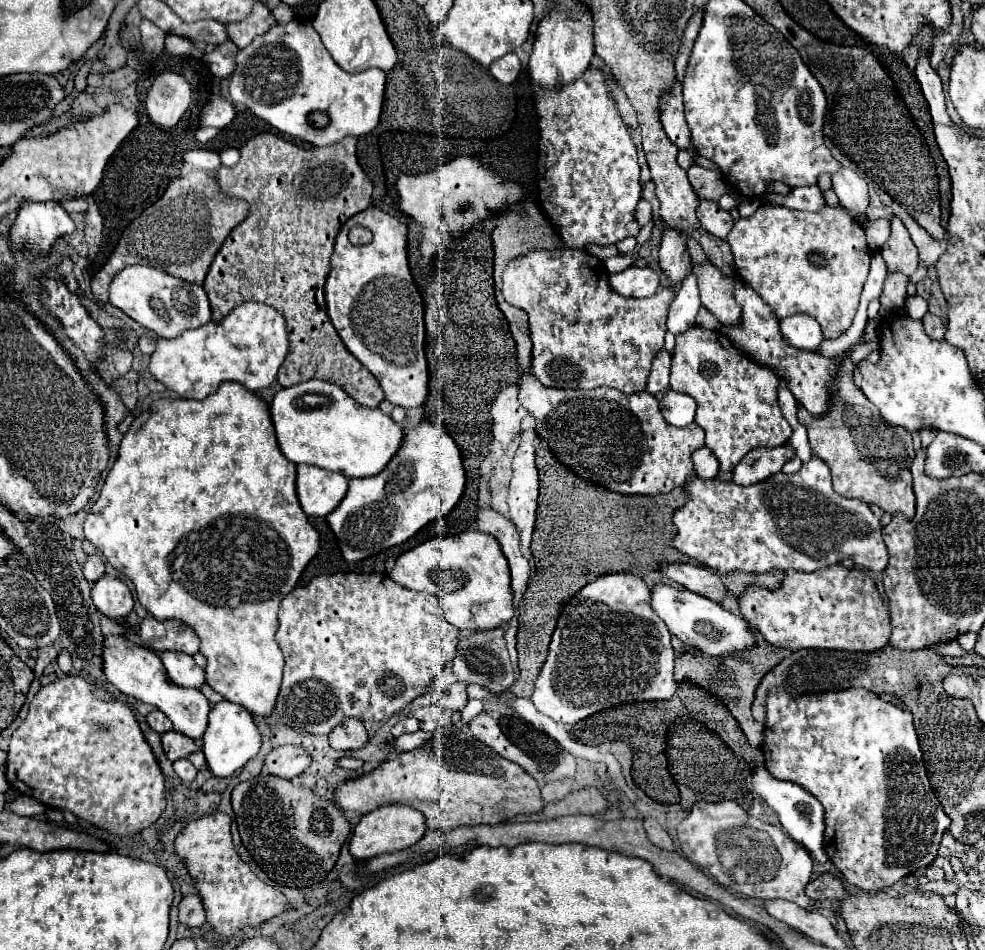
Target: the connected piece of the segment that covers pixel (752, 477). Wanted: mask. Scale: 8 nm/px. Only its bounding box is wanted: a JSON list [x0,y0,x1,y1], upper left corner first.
[733,443,795,485]

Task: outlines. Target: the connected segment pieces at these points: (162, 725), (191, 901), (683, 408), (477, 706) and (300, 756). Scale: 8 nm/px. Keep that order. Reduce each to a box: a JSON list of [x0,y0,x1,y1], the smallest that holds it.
[[147,711,173,735],[179,895,205,927],[661,391,697,427],[461,699,483,725],[265,745,311,779]]

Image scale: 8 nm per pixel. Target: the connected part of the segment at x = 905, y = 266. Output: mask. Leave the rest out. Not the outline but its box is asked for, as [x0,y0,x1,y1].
[881,217,919,277]

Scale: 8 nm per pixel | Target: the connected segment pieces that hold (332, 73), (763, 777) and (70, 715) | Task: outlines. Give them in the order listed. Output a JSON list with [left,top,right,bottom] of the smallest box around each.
[[229,21,383,145],[751,767,829,863],[5,675,167,837]]

